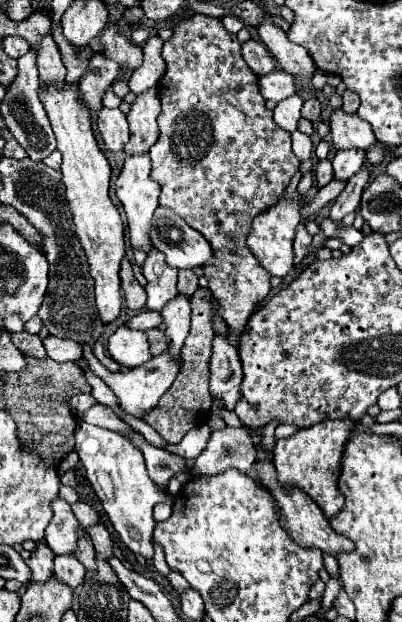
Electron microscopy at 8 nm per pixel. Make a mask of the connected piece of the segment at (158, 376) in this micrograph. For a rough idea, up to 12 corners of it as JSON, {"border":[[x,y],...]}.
{"border":[[82,344],[89,368],[121,408],[143,418],[169,390],[181,362],[167,352],[113,374]]}

